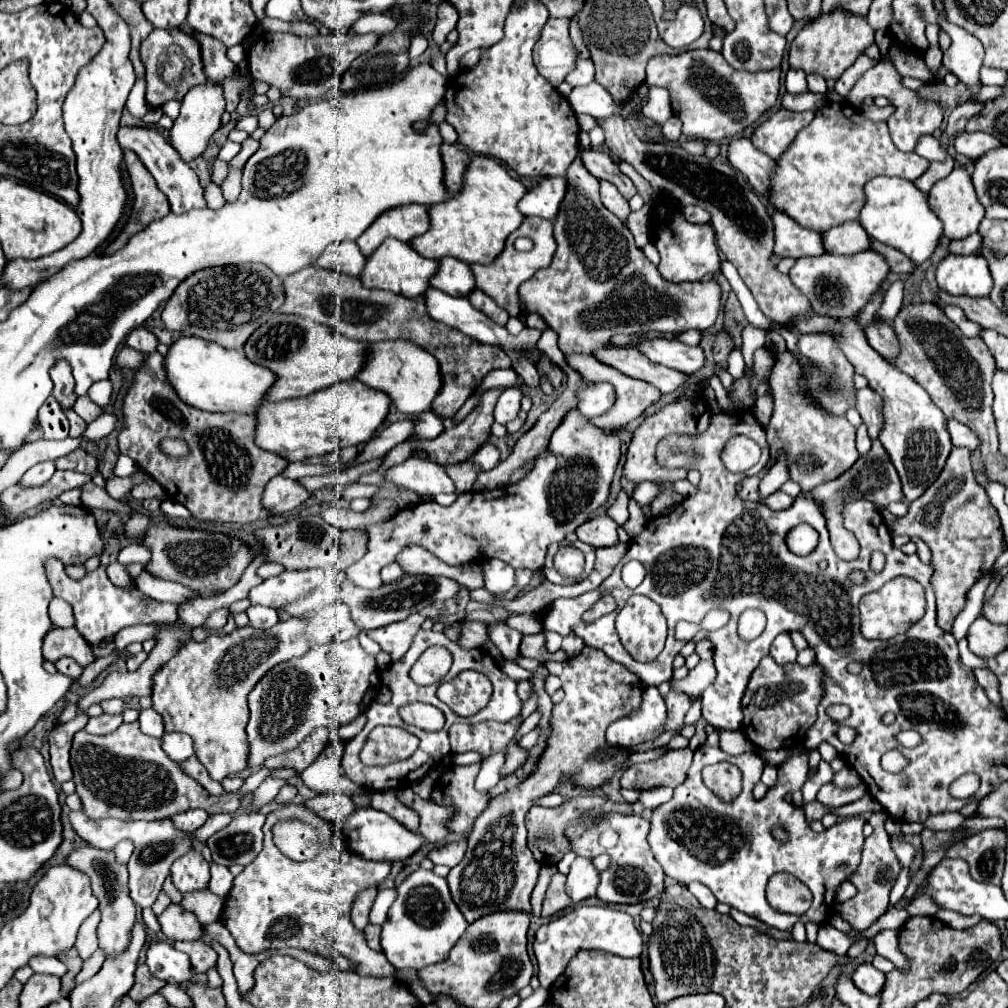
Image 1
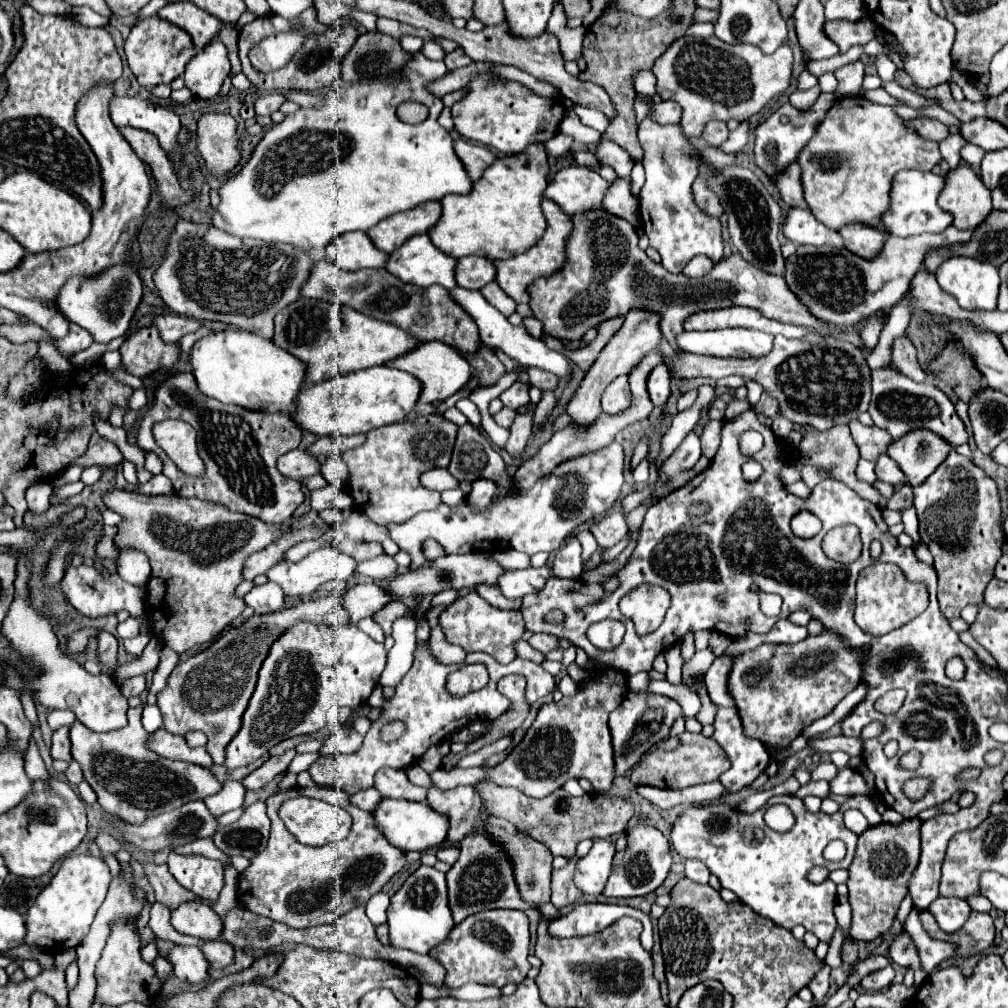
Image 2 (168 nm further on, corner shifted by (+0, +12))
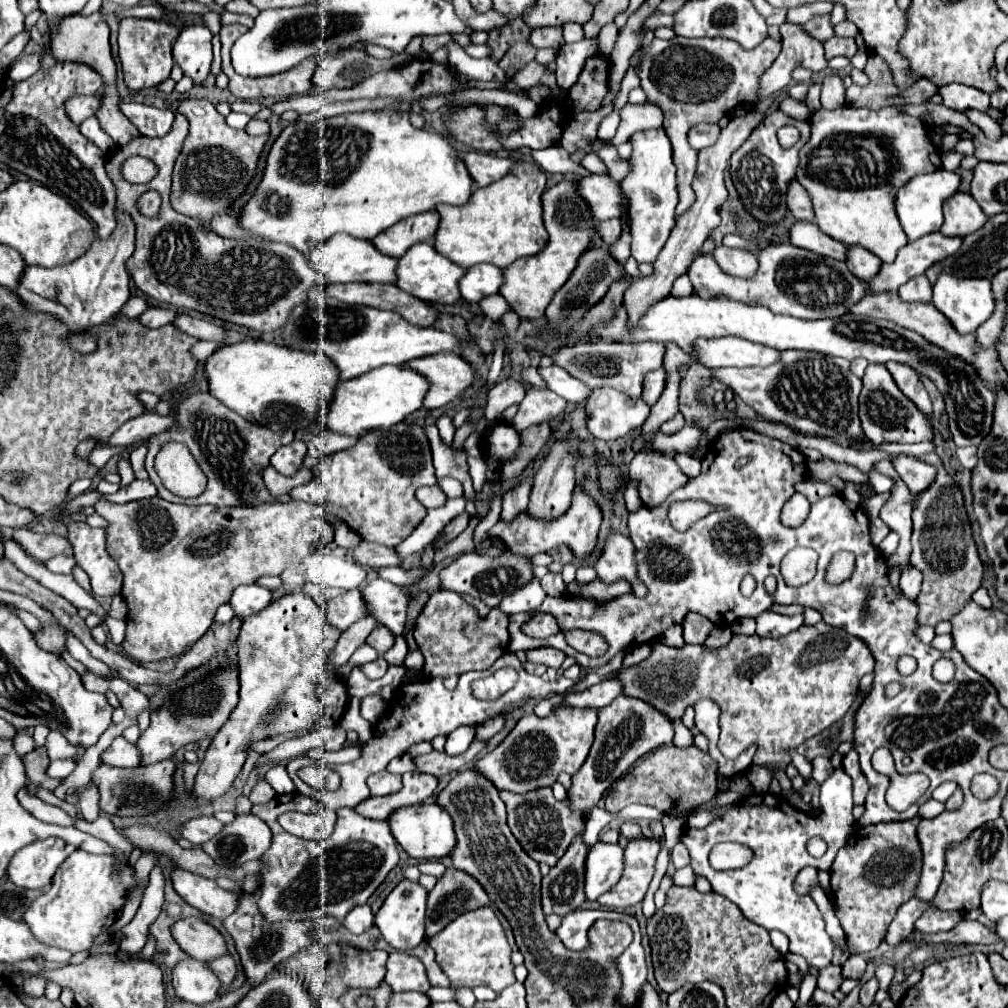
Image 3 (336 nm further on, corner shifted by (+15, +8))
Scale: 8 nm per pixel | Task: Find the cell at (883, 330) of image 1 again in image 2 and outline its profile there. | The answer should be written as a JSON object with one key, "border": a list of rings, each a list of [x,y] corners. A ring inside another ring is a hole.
{"border":[[[896,337],[892,343],[892,365],[906,377],[922,383],[926,381],[926,373],[922,371],[916,359],[916,347],[908,337]]]}

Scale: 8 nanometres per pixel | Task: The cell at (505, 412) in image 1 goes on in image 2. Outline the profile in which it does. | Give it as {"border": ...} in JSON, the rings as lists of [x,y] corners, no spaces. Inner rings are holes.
{"border":[[[514,381],[502,395],[500,395],[500,401],[504,403],[504,407],[508,409],[518,409],[522,405],[526,405],[530,401],[528,397],[528,385],[522,383],[522,381]]]}

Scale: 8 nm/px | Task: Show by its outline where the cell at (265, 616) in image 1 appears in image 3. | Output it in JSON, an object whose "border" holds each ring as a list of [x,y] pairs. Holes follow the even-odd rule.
{"border":[[[257,583],[251,585],[239,585],[231,597],[231,605],[235,609],[235,615],[247,617],[253,613],[259,613],[265,609],[273,599],[273,591],[267,587],[261,587]]]}

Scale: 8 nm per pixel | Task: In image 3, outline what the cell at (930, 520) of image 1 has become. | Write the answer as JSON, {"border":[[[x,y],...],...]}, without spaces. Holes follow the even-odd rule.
{"border":[[[939,461],[935,483],[917,495],[917,507],[913,509],[913,553],[911,563],[923,573],[923,587],[917,597],[917,623],[937,625],[951,619],[961,605],[971,601],[973,591],[981,585],[983,563],[977,555],[977,547],[971,537],[971,525],[967,511],[963,509],[963,495],[955,481],[943,469]]]}

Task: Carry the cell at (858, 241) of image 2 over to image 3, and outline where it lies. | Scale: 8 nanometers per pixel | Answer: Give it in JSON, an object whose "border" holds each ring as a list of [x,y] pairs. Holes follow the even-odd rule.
{"border":[[[849,247],[849,257],[847,257],[847,267],[849,271],[859,277],[861,281],[871,281],[879,269],[881,269],[883,261],[869,253],[867,249],[861,249],[861,247]]]}

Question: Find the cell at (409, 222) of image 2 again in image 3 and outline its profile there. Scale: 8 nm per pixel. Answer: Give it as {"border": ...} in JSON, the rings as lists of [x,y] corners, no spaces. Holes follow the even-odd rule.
{"border":[[[429,211],[429,213],[417,213],[417,217],[407,217],[405,221],[399,221],[397,225],[389,227],[385,233],[377,235],[373,239],[373,245],[389,257],[401,257],[411,245],[421,243],[421,241],[431,241],[437,227],[439,227],[439,213]]]}

